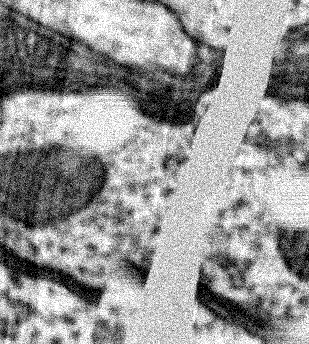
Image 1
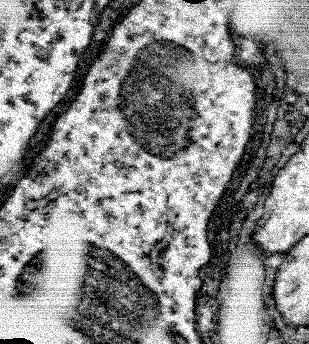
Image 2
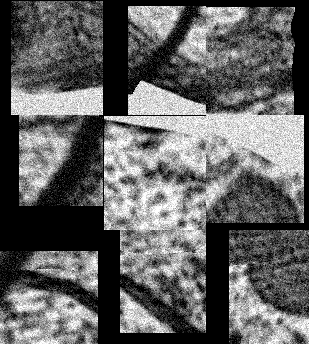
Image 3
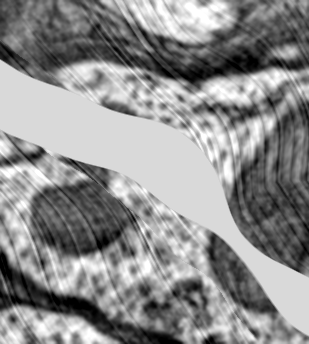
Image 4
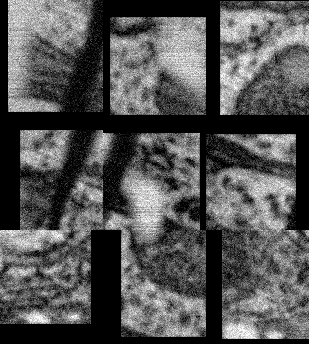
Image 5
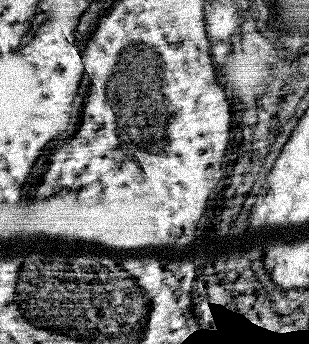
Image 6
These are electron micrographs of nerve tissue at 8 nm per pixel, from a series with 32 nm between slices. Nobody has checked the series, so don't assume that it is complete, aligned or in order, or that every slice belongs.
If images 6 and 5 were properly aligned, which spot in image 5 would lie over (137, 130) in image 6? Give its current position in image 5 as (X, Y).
(33, 205)

